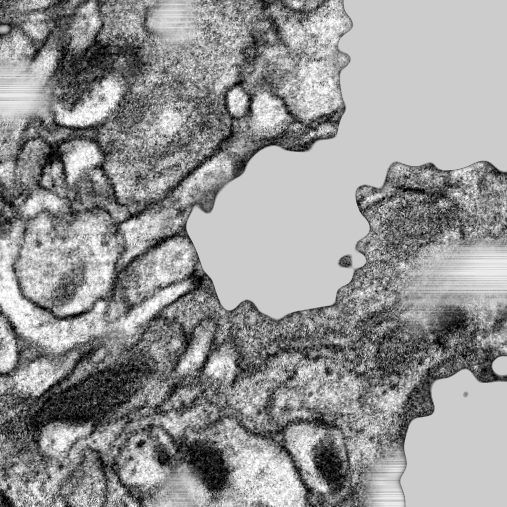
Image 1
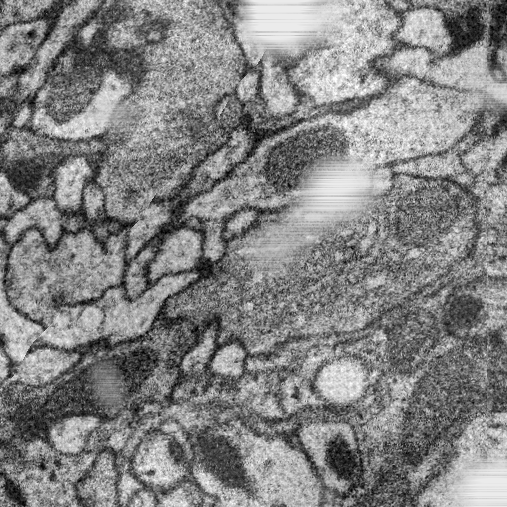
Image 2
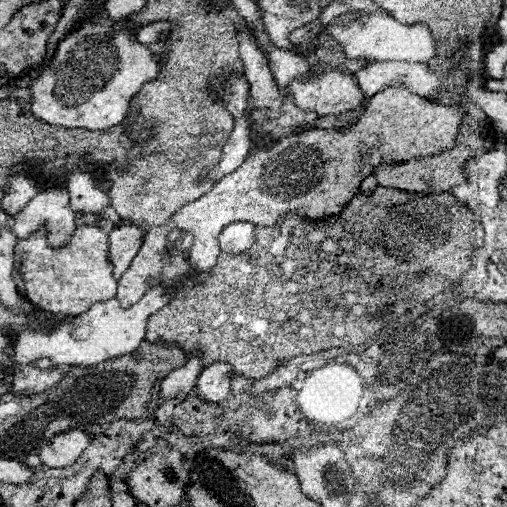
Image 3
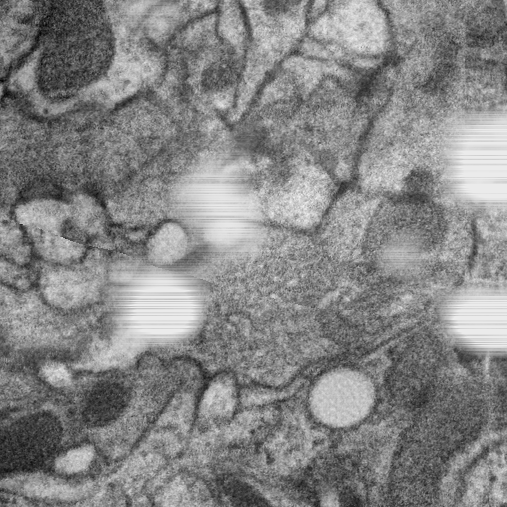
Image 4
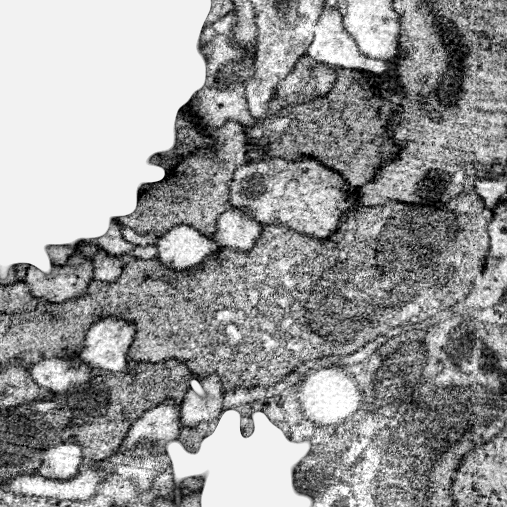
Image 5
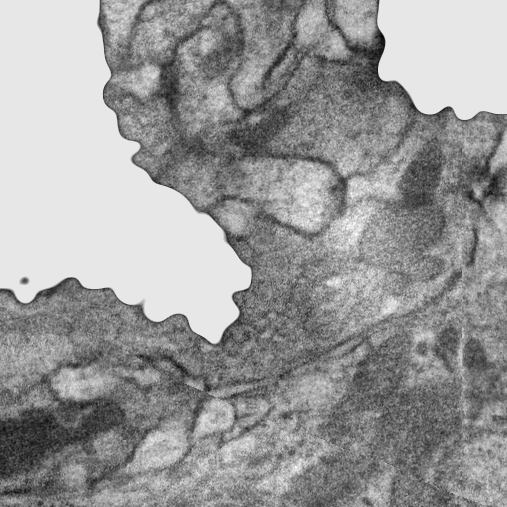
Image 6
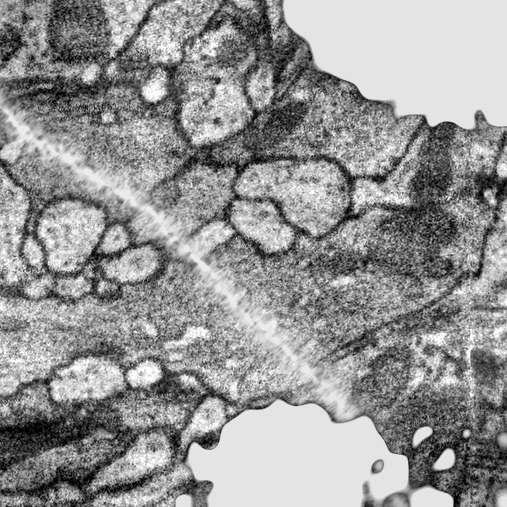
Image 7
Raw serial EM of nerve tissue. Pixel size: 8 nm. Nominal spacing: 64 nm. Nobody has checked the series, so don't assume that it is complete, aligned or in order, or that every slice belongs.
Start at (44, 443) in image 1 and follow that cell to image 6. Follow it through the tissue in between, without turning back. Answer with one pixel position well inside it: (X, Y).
(74, 475)

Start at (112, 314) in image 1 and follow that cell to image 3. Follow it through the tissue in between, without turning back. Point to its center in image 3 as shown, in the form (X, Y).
(316, 173)

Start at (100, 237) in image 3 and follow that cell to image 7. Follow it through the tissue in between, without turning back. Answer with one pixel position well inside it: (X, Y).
(74, 288)

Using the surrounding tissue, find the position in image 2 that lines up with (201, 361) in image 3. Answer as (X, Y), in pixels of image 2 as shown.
(211, 349)

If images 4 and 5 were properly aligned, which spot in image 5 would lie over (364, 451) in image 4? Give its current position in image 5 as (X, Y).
(352, 448)

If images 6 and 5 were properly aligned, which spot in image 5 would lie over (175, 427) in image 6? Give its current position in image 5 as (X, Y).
(160, 420)

